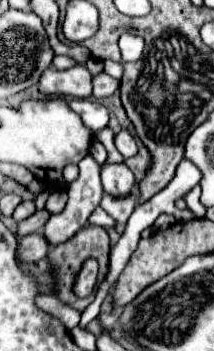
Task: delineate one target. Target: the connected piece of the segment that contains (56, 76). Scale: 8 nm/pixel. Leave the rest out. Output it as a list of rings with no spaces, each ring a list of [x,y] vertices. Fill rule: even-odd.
[[[75,65],[71,69],[59,71],[55,67],[47,67],[39,81],[39,91],[45,95],[59,97],[91,97],[91,73],[85,65]]]

